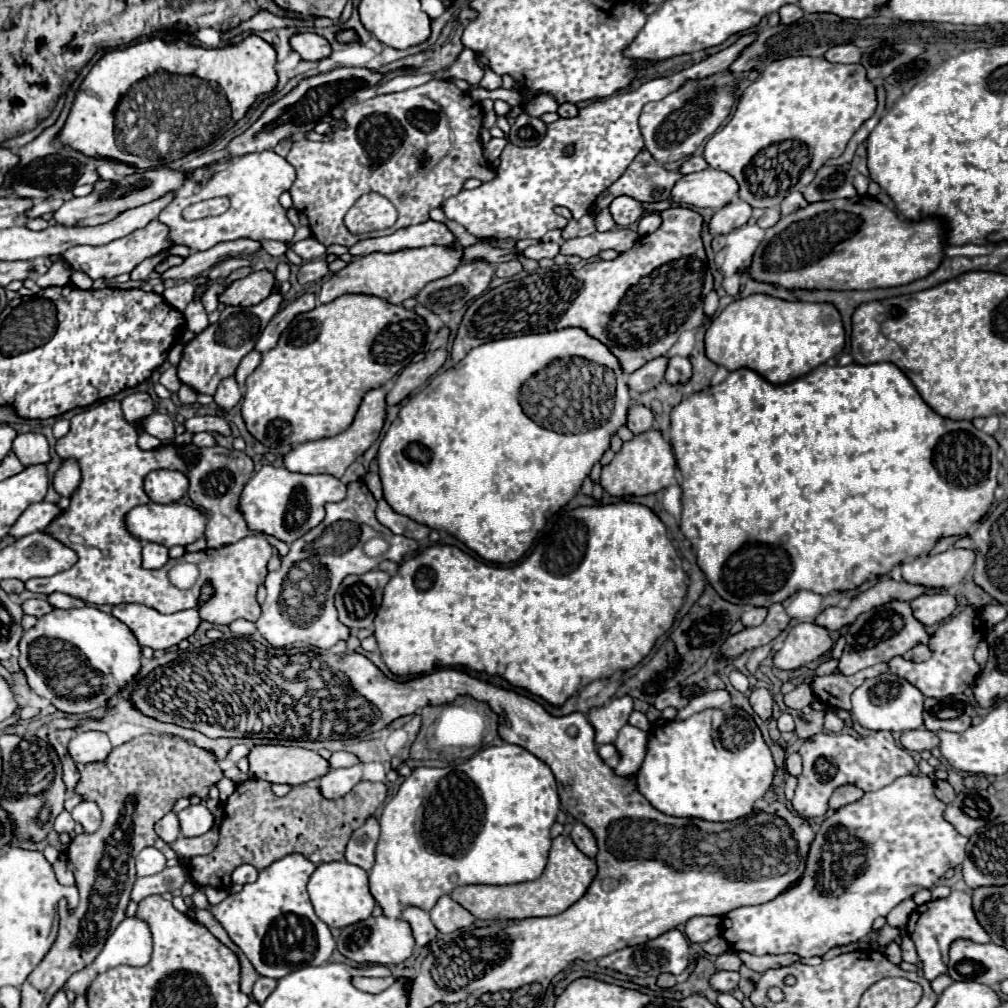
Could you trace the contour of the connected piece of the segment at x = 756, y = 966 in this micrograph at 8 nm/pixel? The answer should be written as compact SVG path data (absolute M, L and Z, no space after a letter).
M733 951L739 955L739 959L753 971L759 971L759 973L765 973L769 969L777 969L777 967L783 967L783 965L791 965L791 963L797 963L799 961L799 955L763 955L763 957L757 957L757 955L751 955L751 953L739 953L739 951Z

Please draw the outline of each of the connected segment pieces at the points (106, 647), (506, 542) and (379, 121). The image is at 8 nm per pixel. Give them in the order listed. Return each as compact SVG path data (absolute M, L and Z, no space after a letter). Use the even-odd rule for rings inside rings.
M89 605L71 611L53 609L51 613L43 615L35 627L23 633L19 651L19 665L27 677L31 691L47 699L65 715L87 715L99 707L107 707L109 699L115 697L117 691L125 689L141 671L141 645L135 641L131 629L127 629L127 625L123 625L113 615Z
M567 327L561 331L531 333L483 343L471 349L455 367L433 377L425 389L415 393L407 405L401 407L377 453L379 477L385 487L383 495L395 513L407 515L431 529L447 531L484 561L498 565L515 563L529 551L547 519L579 493L593 465L601 461L603 453L611 447L611 437L619 427L627 425L629 407L631 397L627 375L623 373L619 359L585 329ZM561 357L585 357L613 369L617 377L613 415L607 419L589 419L589 431L585 433L563 435L543 429L531 421L519 405L519 389L523 381L545 369L553 359Z
M431 79L415 89L387 93L367 101L359 101L345 111L343 121L347 123L347 129L333 129L329 143L299 139L293 143L289 155L285 157L295 167L297 173L297 179L289 189L293 207L309 217L309 227L313 231L313 237L325 247L329 245L351 247L363 241L363 235L351 235L345 229L343 217L355 205L355 201L365 193L385 195L399 213L395 227L371 233L371 237L385 237L399 229L429 221L431 209L441 207L443 201L457 195L467 179L475 177L479 181L491 181L495 177L495 171L491 169L489 161L483 155L483 147L479 139L479 129L483 125L481 105L473 101L467 91L461 91L449 79ZM447 107L451 107L451 123L445 113Z

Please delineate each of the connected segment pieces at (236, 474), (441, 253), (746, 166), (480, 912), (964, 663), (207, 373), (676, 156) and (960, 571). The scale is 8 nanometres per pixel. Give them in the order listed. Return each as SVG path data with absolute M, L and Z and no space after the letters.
M195 445L181 447L179 453L183 453L187 461L191 461L191 469L187 471L191 501L197 507L203 507L205 511L211 513L205 530L205 541L209 549L231 545L247 535L259 535L259 537L265 537L281 555L289 551L289 545L279 541L277 537L267 537L267 533L251 533L251 529L247 529L247 521L243 521L243 513L239 513L239 493L243 491L243 485L247 485L247 477L251 477L253 473L253 461L245 453L225 451L219 447L205 449L205 447L195 447Z
M437 245L419 249L401 249L399 253L369 253L357 257L355 261L347 263L345 269L331 275L321 287L319 303L331 303L341 295L353 293L353 295L373 295L389 303L401 305L405 299L415 297L415 293L419 293L423 285L451 275L461 265L461 259L463 259L461 249L437 247Z
M785 57L783 61L773 61L771 65L767 65L767 67L763 69L763 73L761 73L761 77L759 77L755 83L751 83L751 85L743 91L743 95L741 95L741 99L739 99L739 105L737 105L737 109L735 109L731 121L729 121L723 129L719 129L719 131L707 141L707 145L705 145L705 155L703 155L703 157L707 159L707 163L709 163L713 169L727 171L729 175L733 175L733 177L737 179L737 183L739 183L739 197L741 197L743 201L747 201L751 207L763 207L763 209L767 209L767 207L779 207L781 201L783 201L783 197L787 197L789 191L793 191L793 189L803 191L803 189L815 179L817 171L825 165L825 161L843 155L843 151L845 151L849 139L853 137L853 133L875 113L875 109L877 109L877 89L875 89L875 85L873 85L873 81L867 79L867 71L863 69L863 65L859 65L859 63L857 63L857 65L829 63L825 57Z
M555 837L549 853L549 863L543 871L543 875L535 881L517 883L512 885L465 885L455 887L451 897L463 905L467 911L471 911L477 919L489 921L489 919L527 919L527 917L551 917L559 915L565 909L569 909L573 903L577 903L593 879L597 877L597 865L593 859L583 855L571 837Z
M967 607L965 611L943 621L941 627L931 635L929 647L933 651L933 657L929 661L911 663L903 657L893 657L889 661L889 671L915 685L925 697L949 697L955 693L963 693L967 687L975 683L975 677L981 671L979 663L973 659L973 651L977 643L983 639L983 627L985 625L981 617L971 607Z
M275 289L259 305L253 305L253 307L225 307L225 311L221 311L221 317L219 317L217 323L211 323L189 345L185 345L181 363L177 367L179 381L183 385L189 385L197 393L213 395L215 389L219 387L219 383L235 373L239 361L255 349L255 341L259 339L259 333L265 329L265 325L279 311L281 301L283 299Z
M725 69L703 79L685 81L675 93L669 93L661 101L651 101L643 107L639 117L639 129L645 139L645 149L659 163L673 163L691 157L707 137L711 137L719 125L731 115L735 93L739 91L739 77Z
M947 549L937 555L923 555L905 561L901 573L907 583L949 589L967 575L973 563L975 553L971 549Z

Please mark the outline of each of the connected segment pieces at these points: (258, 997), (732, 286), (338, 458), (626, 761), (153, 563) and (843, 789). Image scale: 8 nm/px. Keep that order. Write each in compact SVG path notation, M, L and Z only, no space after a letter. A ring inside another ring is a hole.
M259 977L257 983L255 983L255 987L253 987L253 999L255 999L257 1003L263 1003L263 1001L275 991L275 987L277 987L277 981L275 981L275 979Z
M745 267L741 269L741 271L737 271L731 277L724 278L722 281L722 287L726 290L726 293L730 296L736 296L740 291L740 279L741 274L739 272L743 272Z
M383 387L371 389L365 395L365 399L361 401L359 411L355 415L355 421L351 423L351 427L347 431L343 431L335 437L329 437L329 439L309 441L309 443L295 447L289 455L285 455L285 467L289 471L297 471L297 473L329 473L333 477L343 477L347 467L351 463L355 463L357 459L361 459L365 455L365 451L379 439L379 433L381 433L385 419L387 419L385 395L387 395L387 391Z
M625 725L619 731L615 747L617 747L617 753L619 753L619 763L613 769L615 775L635 777L645 755L647 755L647 733L633 729L631 725ZM633 731L637 731L639 735L633 735Z
M155 543L143 545L143 567L145 569L159 569L167 563L167 559L169 559L167 547L155 545Z
M841 785L839 789L835 789L835 793L831 795L831 801L829 801L829 807L831 809L839 809L847 803L853 803L857 799L863 797L863 791L857 787L857 785Z

